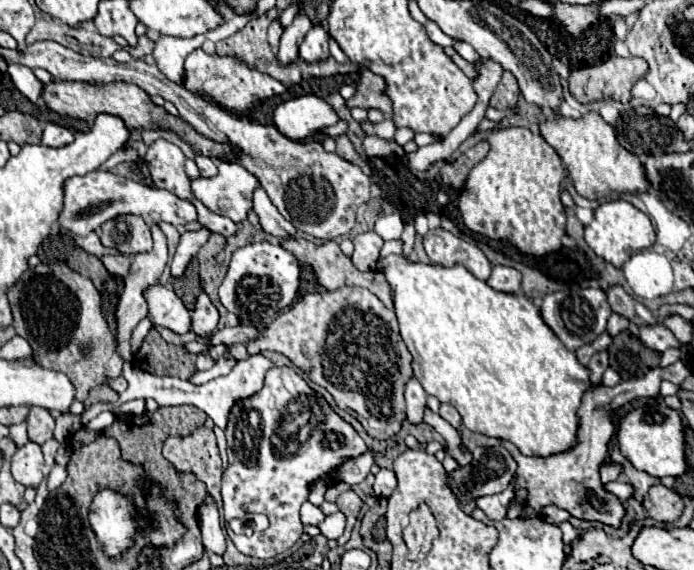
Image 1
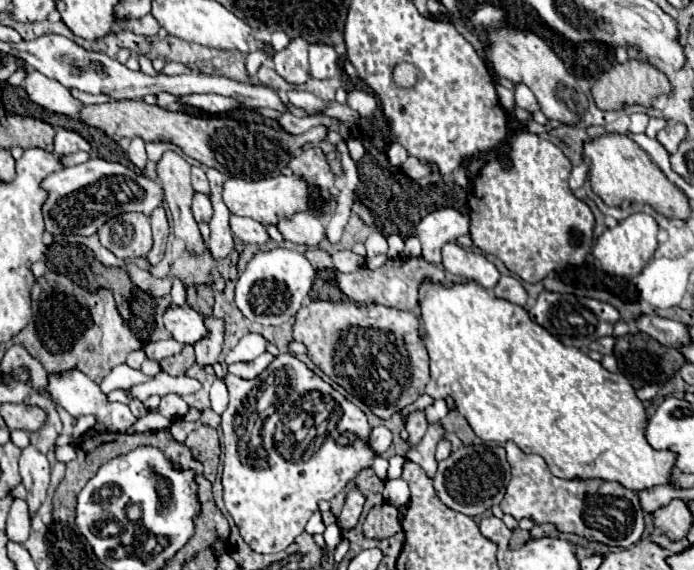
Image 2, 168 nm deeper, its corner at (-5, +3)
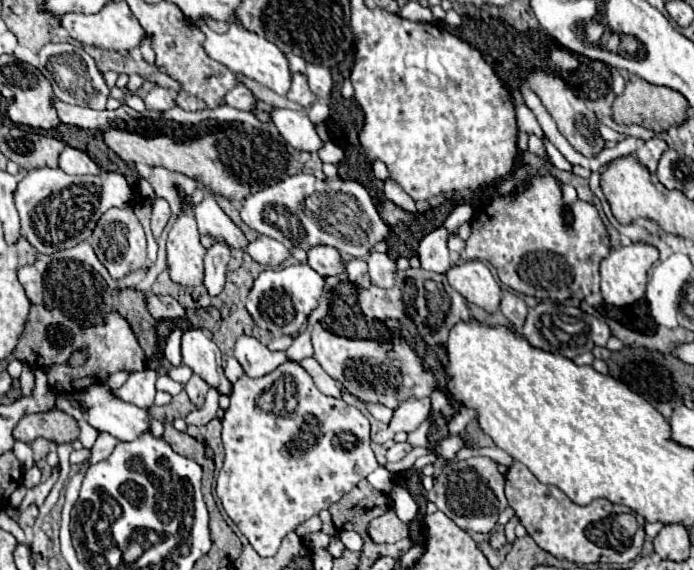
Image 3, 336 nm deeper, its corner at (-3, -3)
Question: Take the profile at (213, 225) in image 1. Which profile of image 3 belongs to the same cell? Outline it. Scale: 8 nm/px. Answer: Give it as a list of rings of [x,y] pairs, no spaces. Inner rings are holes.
[[[258,237],[258,239],[250,241],[244,251],[246,251],[254,261],[258,261],[258,263],[262,263],[262,265],[270,265],[270,267],[280,265],[280,263],[290,255],[288,249],[286,249],[282,243],[270,239],[270,237]]]

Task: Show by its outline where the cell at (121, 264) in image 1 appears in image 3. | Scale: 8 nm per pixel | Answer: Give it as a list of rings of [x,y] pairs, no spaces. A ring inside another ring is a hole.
[[[146,295],[146,307],[154,319],[178,319],[184,317],[184,307],[170,295]]]

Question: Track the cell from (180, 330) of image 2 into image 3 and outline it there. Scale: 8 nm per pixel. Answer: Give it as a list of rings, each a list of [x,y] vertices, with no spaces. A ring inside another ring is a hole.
[[[190,327],[182,333],[182,363],[208,381],[208,385],[230,395],[230,381],[220,367],[220,349],[202,329]]]

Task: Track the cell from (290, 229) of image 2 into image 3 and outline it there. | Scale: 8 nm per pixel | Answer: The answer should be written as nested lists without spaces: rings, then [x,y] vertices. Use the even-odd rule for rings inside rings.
[[[316,245],[316,247],[310,247],[308,249],[308,265],[328,277],[328,275],[338,275],[344,271],[344,259],[338,255],[338,251],[334,247],[328,247],[328,245]]]

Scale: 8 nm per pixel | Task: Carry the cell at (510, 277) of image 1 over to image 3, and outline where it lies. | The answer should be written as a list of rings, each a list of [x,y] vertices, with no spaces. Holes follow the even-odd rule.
[[[506,291],[506,293],[502,295],[502,301],[500,301],[500,311],[504,313],[504,317],[506,317],[508,321],[514,323],[516,331],[520,331],[520,329],[522,329],[522,323],[524,323],[524,319],[526,319],[526,313],[528,313],[528,305],[526,305],[516,293]]]

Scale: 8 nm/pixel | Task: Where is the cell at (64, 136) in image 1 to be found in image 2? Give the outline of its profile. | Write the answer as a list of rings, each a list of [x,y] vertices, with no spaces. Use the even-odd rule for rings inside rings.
[[[58,129],[56,137],[54,137],[54,153],[56,155],[72,155],[78,151],[90,153],[92,149],[90,149],[88,141],[84,137],[80,137],[78,133],[68,131],[68,129]]]

